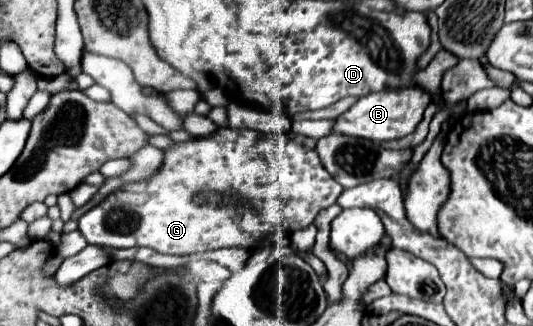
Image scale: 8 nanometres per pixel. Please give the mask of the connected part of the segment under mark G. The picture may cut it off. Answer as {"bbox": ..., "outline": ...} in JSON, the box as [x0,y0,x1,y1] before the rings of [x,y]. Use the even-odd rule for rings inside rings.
{"bbox":[79,127,343,254],"outline":[[[223,127],[211,136],[173,144],[173,148],[165,152],[165,164],[153,178],[123,186],[119,192],[105,198],[79,220],[79,230],[89,244],[105,248],[147,246],[161,254],[193,254],[217,248],[259,248],[259,242],[263,242],[275,228],[283,232],[305,228],[315,220],[319,210],[335,204],[343,188],[325,172],[315,150],[287,140],[285,134],[287,132],[263,134],[255,130]],[[205,190],[223,192],[233,200],[227,200],[217,208],[193,204],[191,196]]]}

